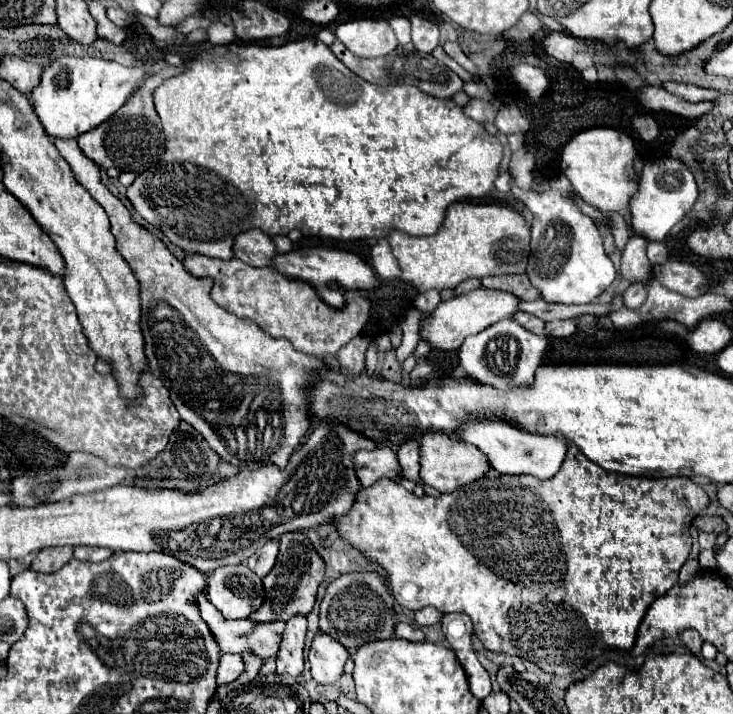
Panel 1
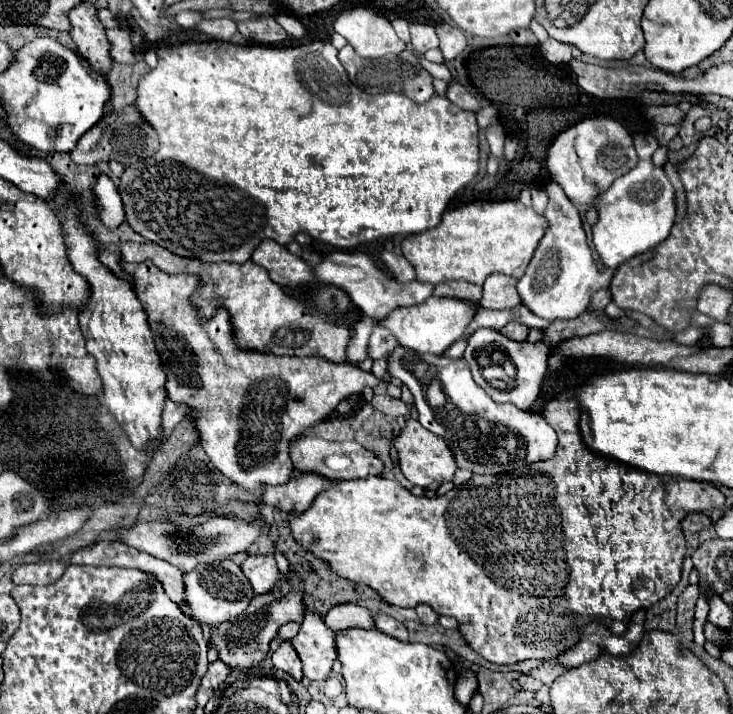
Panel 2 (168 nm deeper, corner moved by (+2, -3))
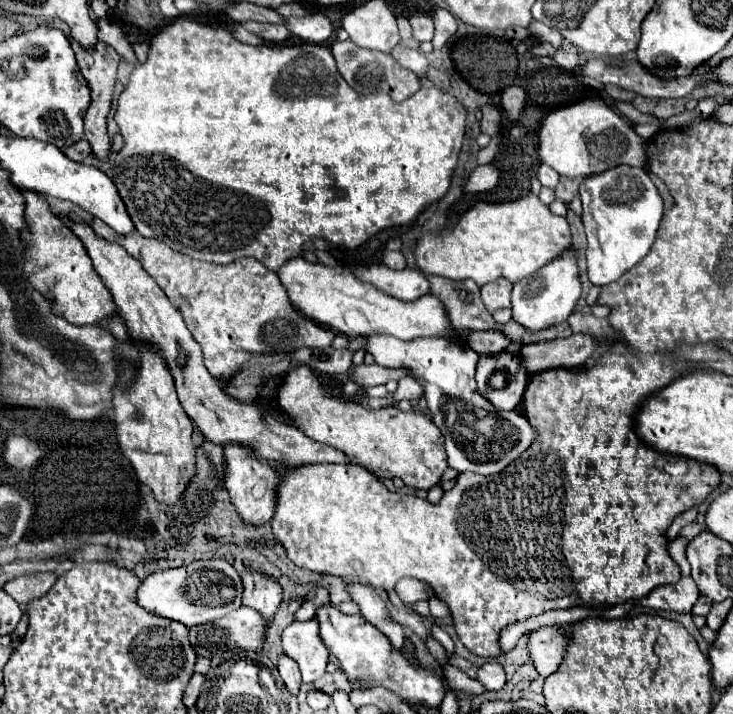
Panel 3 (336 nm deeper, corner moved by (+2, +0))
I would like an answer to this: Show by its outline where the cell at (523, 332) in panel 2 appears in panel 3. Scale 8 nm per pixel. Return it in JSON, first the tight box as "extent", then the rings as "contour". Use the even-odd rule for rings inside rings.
{"extent":[468,331,510,355],"contour":[[[472,331],[468,335],[468,345],[476,353],[492,355],[492,353],[504,351],[510,345],[510,341],[500,331]]]}

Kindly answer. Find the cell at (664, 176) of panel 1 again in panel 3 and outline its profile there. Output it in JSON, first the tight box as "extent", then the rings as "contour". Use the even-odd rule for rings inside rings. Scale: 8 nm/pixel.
{"extent":[582,165,662,287],"contour":[[[618,165],[582,181],[582,223],[588,237],[586,263],[592,285],[604,287],[632,269],[652,247],[662,219],[662,197],[646,169]]]}

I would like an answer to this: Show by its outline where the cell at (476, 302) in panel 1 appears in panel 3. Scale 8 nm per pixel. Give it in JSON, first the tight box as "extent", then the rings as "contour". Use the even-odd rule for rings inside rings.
{"extent":[278,257,450,339],"contour":[[[296,257],[280,269],[278,277],[286,287],[290,301],[300,313],[304,313],[312,321],[330,325],[332,329],[342,331],[348,337],[390,333],[398,339],[416,339],[444,335],[450,329],[446,309],[436,297],[424,295],[410,303],[400,301],[396,297],[380,293],[380,289],[374,289],[374,285],[370,283],[354,279],[352,271],[346,265],[328,267],[322,263],[308,263],[306,259]]]}

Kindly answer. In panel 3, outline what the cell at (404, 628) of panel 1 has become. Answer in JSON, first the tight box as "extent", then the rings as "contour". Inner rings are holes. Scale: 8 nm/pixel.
{"extent":[346,583,404,649],"contour":[[[346,583],[346,591],[352,597],[352,601],[358,603],[366,621],[370,621],[376,629],[380,629],[388,637],[394,649],[402,649],[404,643],[402,625],[390,617],[380,595],[370,585],[362,585],[362,583]]]}

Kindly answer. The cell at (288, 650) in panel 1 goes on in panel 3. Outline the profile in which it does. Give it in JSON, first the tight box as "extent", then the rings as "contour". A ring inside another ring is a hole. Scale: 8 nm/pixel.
{"extent":[278,655,302,695],"contour":[[[282,655],[280,657],[280,661],[278,661],[278,671],[280,671],[280,677],[282,677],[282,681],[286,683],[286,689],[288,689],[288,693],[290,695],[298,695],[298,691],[300,691],[300,685],[302,685],[302,679],[300,679],[300,671],[298,671],[298,665],[290,659],[290,657],[286,657],[286,655]]]}

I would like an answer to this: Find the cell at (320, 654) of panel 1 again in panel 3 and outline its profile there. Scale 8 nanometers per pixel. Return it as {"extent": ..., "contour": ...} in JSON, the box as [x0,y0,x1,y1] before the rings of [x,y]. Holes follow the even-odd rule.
{"extent":[282,621,328,683],"contour":[[[294,621],[282,631],[284,655],[292,657],[302,673],[304,683],[312,683],[326,673],[328,649],[320,639],[318,621]]]}

